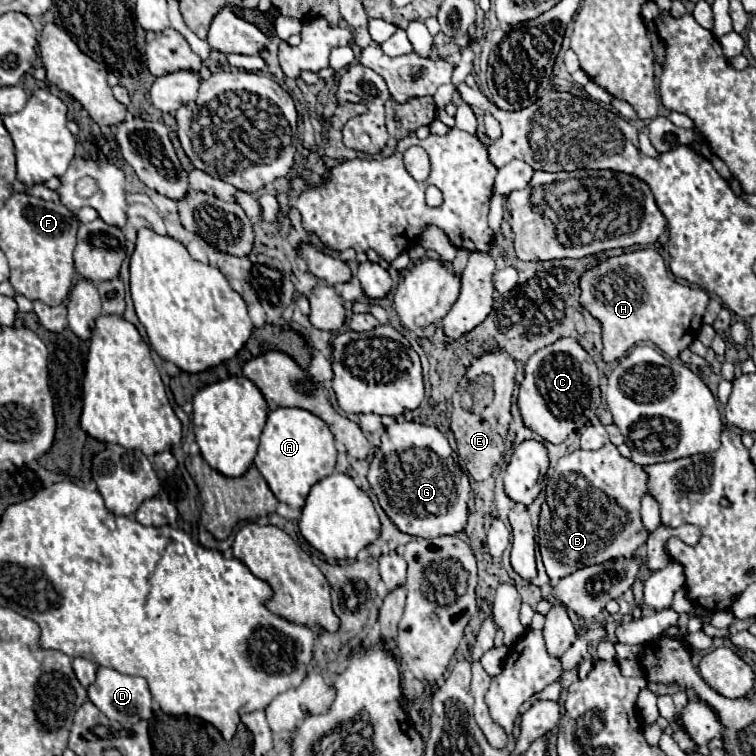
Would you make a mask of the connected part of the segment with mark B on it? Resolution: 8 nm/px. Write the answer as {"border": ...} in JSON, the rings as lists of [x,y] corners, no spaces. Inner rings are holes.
{"border":[[[611,442],[597,452],[575,450],[569,456],[563,456],[547,478],[545,498],[549,516],[543,514],[539,520],[539,550],[551,582],[555,584],[559,578],[585,566],[617,558],[629,560],[647,540],[639,514],[645,490],[647,474],[643,472],[643,466],[635,464],[631,458],[623,458]],[[571,490],[573,508],[577,512],[575,518],[571,518]]]}

